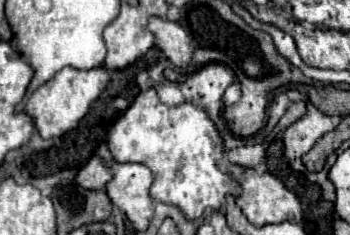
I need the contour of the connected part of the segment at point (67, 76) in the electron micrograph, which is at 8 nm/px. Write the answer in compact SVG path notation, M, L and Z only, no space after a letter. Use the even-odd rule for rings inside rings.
M94 67L94 69L62 69L58 71L48 83L38 87L32 97L28 99L26 113L34 117L36 129L44 139L60 137L68 131L74 131L82 117L88 113L90 105L100 97L100 93L106 89L108 83L108 69L106 67Z

